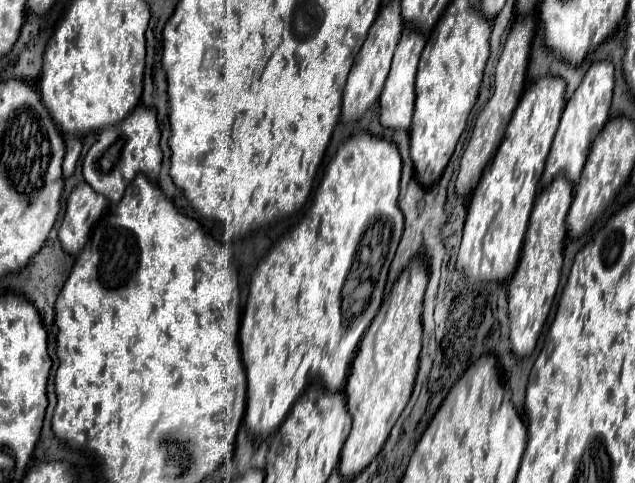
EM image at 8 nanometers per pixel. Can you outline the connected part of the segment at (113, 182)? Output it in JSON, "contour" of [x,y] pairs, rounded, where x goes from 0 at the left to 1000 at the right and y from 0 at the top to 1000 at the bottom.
{"contour":[[[217,217],[195,251],[154,275],[151,296],[129,329],[129,362],[135,379],[151,400],[161,400],[173,420],[186,420],[208,366],[214,366],[214,358],[227,358],[236,375],[246,375],[255,337],[255,313],[249,292],[252,267],[243,222]]]}

